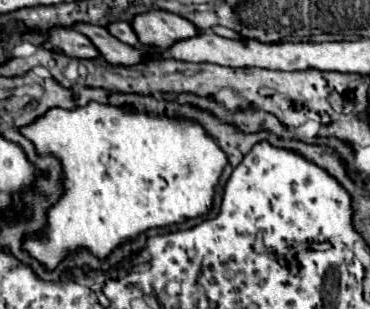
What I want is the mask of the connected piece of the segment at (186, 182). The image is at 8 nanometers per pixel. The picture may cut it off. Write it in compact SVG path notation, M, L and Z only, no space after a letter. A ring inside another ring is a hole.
M91 102L77 110L51 108L37 122L21 128L39 154L53 154L63 162L65 196L49 210L49 230L41 240L27 240L25 250L53 270L73 250L87 248L97 258L107 258L123 240L149 228L163 228L205 214L213 204L217 180L227 164L225 152L205 130L187 120L151 116L133 108L115 108Z

